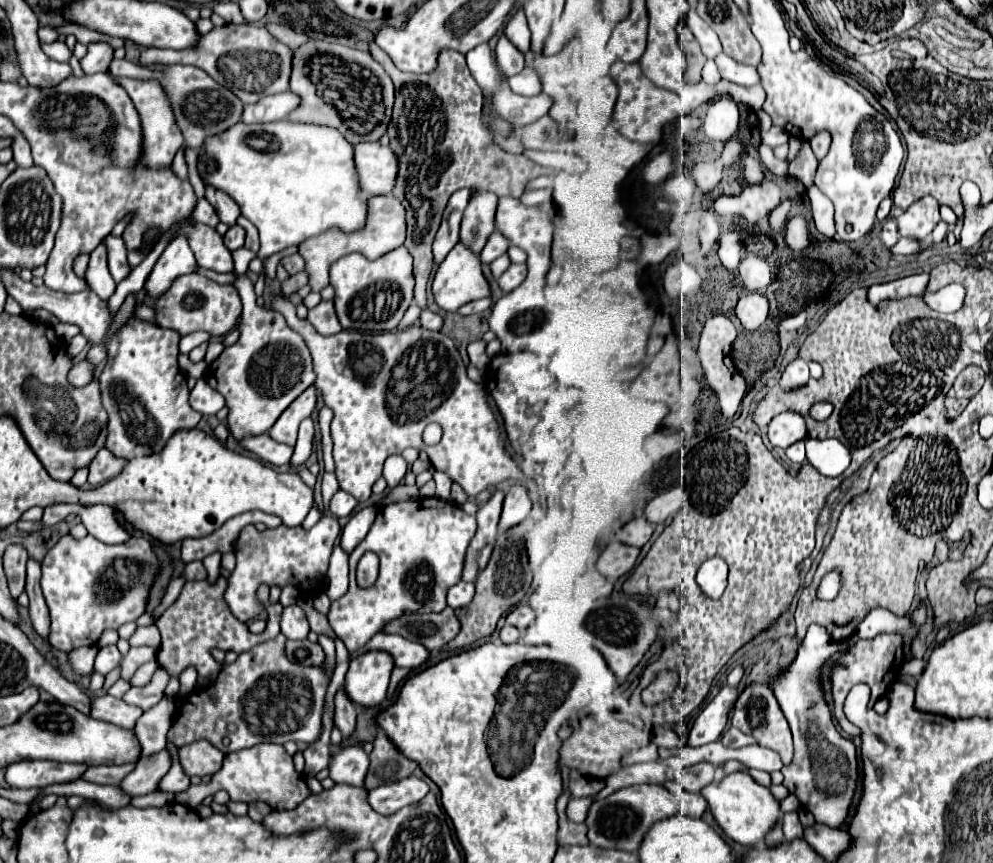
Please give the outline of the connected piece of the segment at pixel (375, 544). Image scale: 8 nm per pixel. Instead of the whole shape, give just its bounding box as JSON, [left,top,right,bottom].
[327,497,477,653]

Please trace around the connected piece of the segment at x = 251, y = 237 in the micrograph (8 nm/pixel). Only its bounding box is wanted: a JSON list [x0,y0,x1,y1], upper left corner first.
[237,217,260,253]

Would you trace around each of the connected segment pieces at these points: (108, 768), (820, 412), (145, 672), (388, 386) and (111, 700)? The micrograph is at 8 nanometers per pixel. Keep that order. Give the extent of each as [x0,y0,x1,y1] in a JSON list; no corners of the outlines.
[[81,765,133,785],[811,402,833,421],[131,659,159,687],[271,295,521,501],[91,693,143,729]]

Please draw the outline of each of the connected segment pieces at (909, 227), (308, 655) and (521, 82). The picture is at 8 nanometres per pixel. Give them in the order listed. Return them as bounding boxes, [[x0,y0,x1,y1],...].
[[899,197,941,239],[285,639,325,667],[509,67,541,95]]

